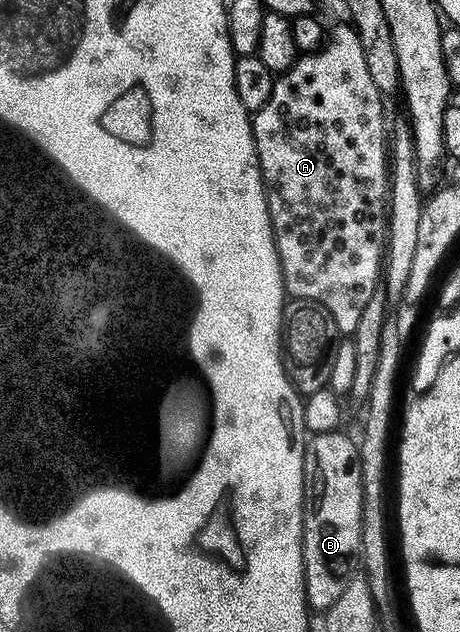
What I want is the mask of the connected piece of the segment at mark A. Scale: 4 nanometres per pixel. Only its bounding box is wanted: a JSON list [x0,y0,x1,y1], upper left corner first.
[251,25,390,336]

